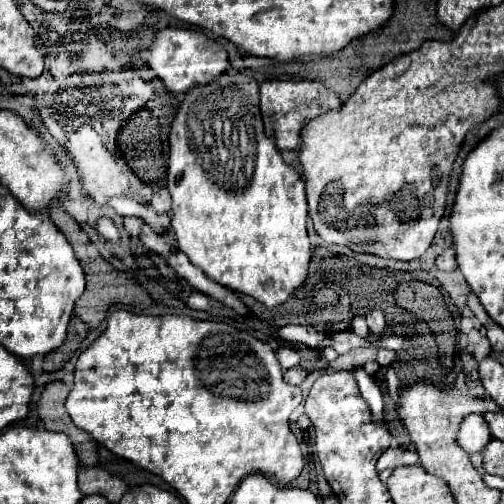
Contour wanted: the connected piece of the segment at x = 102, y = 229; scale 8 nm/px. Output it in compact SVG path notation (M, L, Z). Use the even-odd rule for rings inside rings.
M101 216L101 218L97 220L97 232L101 234L101 238L105 238L105 240L109 240L109 242L119 244L119 240L121 240L119 230L117 230L117 226L113 224L113 220L111 220L109 216Z

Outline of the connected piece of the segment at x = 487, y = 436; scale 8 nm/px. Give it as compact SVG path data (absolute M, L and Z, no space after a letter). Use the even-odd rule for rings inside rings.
M469 414L463 418L461 426L459 426L459 446L467 452L467 454L475 454L481 452L489 442L491 442L491 430L487 428L487 422L483 416L479 414Z

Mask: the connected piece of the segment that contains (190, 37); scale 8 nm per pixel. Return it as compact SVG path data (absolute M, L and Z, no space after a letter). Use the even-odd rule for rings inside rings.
M187 28L159 30L149 52L151 52L147 60L149 68L165 82L165 86L173 94L185 94L195 86L207 86L209 82L217 80L221 74L229 70L225 48L219 42L207 38L199 30L187 30Z

